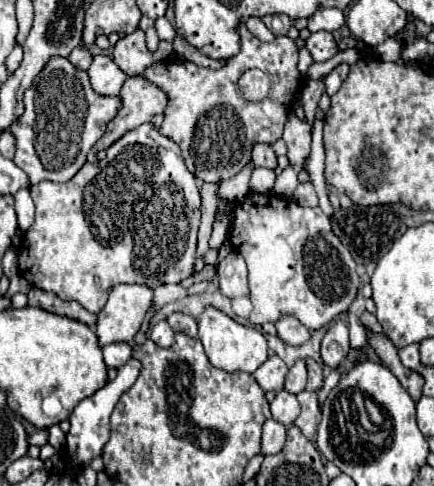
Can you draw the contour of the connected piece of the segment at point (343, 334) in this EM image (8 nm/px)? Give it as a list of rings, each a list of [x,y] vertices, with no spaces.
[[[343,320],[331,322],[327,334],[321,340],[321,358],[325,366],[337,368],[349,352],[349,326]]]

